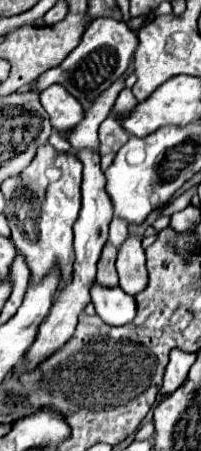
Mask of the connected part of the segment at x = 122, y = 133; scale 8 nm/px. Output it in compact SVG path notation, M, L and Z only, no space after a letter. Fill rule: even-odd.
M109 115L109 117L101 123L101 127L99 127L99 143L101 143L99 153L101 153L101 169L103 169L103 171L113 163L117 151L119 151L127 141L129 141L129 133L121 127L121 123L119 123L113 115Z

